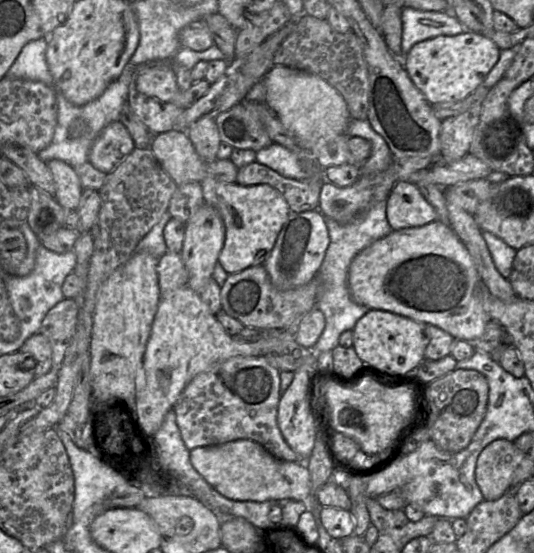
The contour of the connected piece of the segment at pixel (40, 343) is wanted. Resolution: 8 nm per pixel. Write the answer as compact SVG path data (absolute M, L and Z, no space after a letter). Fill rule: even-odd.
M36 333L30 336L18 351L30 355L19 367L22 370L33 369L35 378L39 378L51 370L52 349L44 335Z

